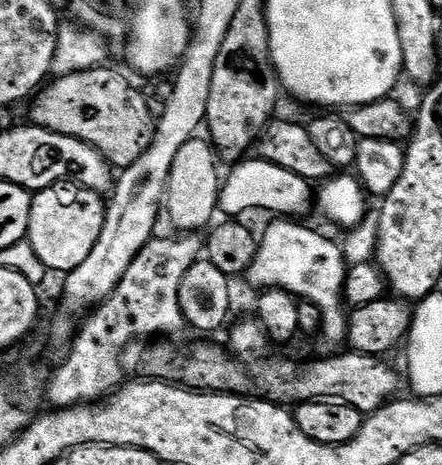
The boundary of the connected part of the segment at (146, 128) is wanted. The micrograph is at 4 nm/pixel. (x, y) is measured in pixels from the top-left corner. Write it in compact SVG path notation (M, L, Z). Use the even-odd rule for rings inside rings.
M110 65L51 78L33 96L30 105L29 122L33 126L64 133L64 137L76 137L92 145L92 149L99 151L114 169L132 165L154 140L156 116L148 109L148 101L144 101L137 86L134 88Z

